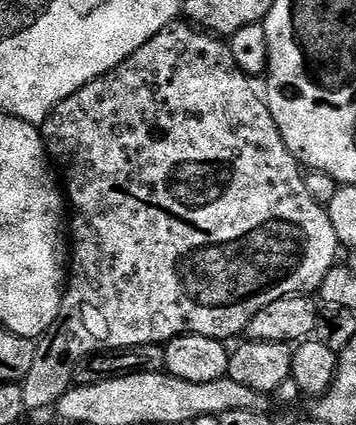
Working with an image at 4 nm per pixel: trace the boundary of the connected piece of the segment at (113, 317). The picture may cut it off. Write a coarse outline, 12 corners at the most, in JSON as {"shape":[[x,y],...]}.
{"shape":[[168,24],[40,125],[71,263],[20,381],[229,342],[338,263],[228,43]]}

